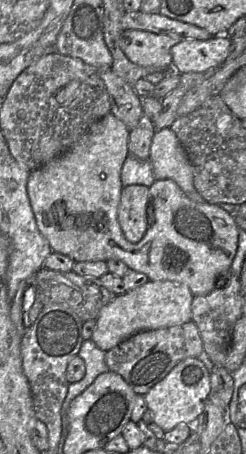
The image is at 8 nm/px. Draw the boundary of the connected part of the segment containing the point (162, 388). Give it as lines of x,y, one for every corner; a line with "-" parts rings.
197,358
179,362
167,376
155,384
143,397
153,415
154,423
168,432
180,423
193,425
203,412
210,394
210,372

